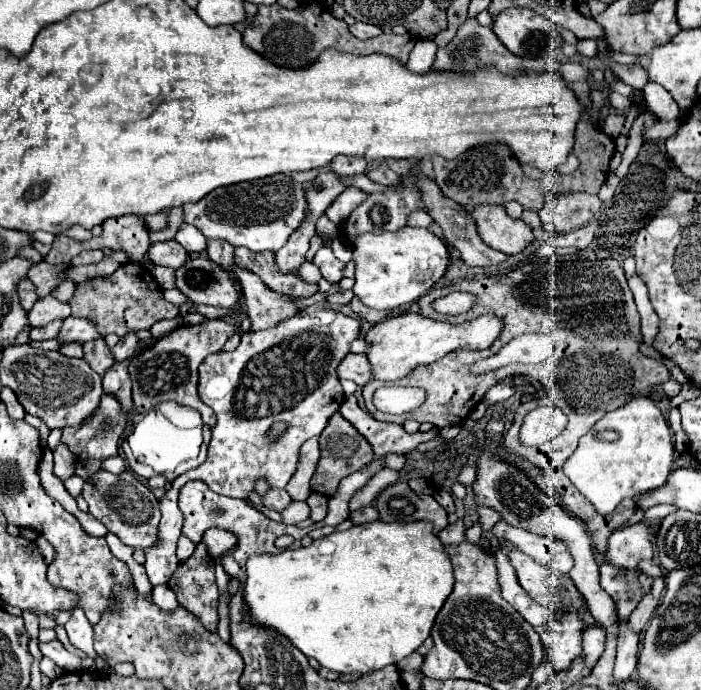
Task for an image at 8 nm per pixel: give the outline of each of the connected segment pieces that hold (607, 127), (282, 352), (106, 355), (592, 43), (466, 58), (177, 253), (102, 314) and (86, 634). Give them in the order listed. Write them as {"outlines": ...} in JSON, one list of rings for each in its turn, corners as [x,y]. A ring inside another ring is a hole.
{"outlines":[[[[610,114],[603,121],[602,131],[612,138],[617,138],[622,130],[626,116]]],[[[314,304],[310,308],[304,308],[302,312],[286,318],[286,322],[280,322],[278,326],[274,326],[270,330],[262,330],[256,334],[242,332],[240,344],[236,350],[216,352],[200,364],[198,394],[200,394],[200,400],[216,412],[218,424],[212,428],[212,440],[210,440],[206,462],[202,466],[178,476],[172,482],[172,488],[160,500],[160,512],[162,512],[162,520],[160,520],[160,528],[158,528],[160,542],[154,548],[146,550],[146,564],[144,564],[152,586],[166,584],[170,580],[170,576],[174,574],[174,570],[178,568],[176,542],[178,542],[180,528],[184,522],[184,516],[178,508],[180,488],[190,480],[202,480],[216,494],[224,494],[224,496],[232,496],[232,498],[248,498],[248,494],[254,490],[254,480],[260,476],[264,476],[270,486],[284,488],[296,472],[300,446],[308,438],[320,436],[322,430],[326,428],[328,420],[338,412],[338,406],[342,404],[344,390],[340,386],[336,370],[338,370],[338,362],[342,362],[342,358],[350,352],[350,344],[356,338],[360,338],[360,320],[358,318],[352,318],[352,316],[346,316],[332,308],[326,308],[324,304]],[[276,422],[284,422],[286,430],[270,440],[270,430]]],[[[102,338],[84,344],[84,356],[82,356],[82,360],[88,366],[92,366],[92,370],[96,374],[100,374],[100,376],[104,376],[104,372],[114,364],[110,348],[106,346],[106,342]]],[[[579,40],[576,47],[579,53],[584,56],[587,56],[590,59],[594,59],[595,57],[597,57],[597,44],[595,40]]],[[[466,18],[466,22],[458,28],[456,36],[450,40],[450,44],[446,44],[444,48],[438,48],[436,54],[436,62],[434,62],[434,70],[480,70],[486,66],[494,66],[504,74],[514,74],[516,70],[552,70],[552,64],[546,58],[540,60],[526,60],[520,56],[514,56],[498,38],[496,34],[486,28],[480,26],[476,18]]],[[[176,240],[152,244],[150,250],[148,250],[148,254],[150,254],[150,258],[152,258],[154,264],[166,266],[166,268],[174,268],[174,270],[178,270],[186,262],[184,248]]],[[[134,262],[122,264],[112,276],[92,278],[76,284],[74,296],[72,300],[68,300],[68,304],[72,308],[72,316],[92,316],[102,336],[118,334],[120,338],[130,332],[150,330],[154,322],[176,318],[180,314],[178,306],[164,300],[162,288],[154,280],[154,276],[142,264]]],[[[76,608],[66,622],[66,632],[70,638],[70,644],[82,652],[86,652],[90,658],[96,658],[96,652],[92,648],[92,624],[88,622],[82,608]]]]}

